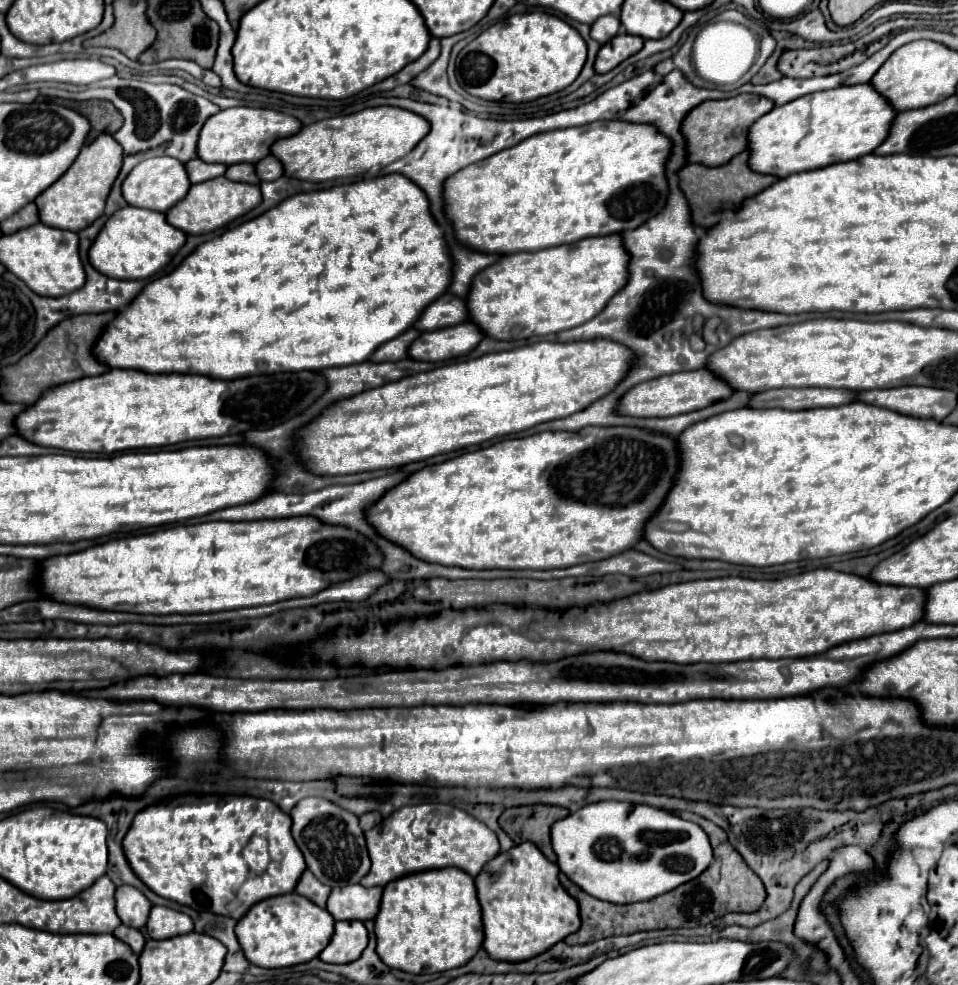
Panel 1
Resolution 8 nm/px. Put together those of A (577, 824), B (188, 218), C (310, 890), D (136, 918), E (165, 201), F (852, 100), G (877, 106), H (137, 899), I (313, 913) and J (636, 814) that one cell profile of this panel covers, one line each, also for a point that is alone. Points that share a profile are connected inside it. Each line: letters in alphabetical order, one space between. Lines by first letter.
A J
B
C
D H
E
F G
I

